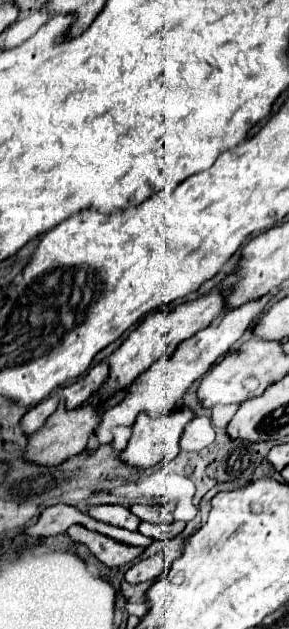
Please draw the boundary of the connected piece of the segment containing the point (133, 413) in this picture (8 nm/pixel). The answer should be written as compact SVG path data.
M267 294L261 300L247 302L241 308L235 308L235 310L227 312L219 320L211 322L205 330L197 332L193 338L183 342L171 358L163 358L163 360L155 362L149 370L145 370L141 376L137 376L135 382L127 388L123 400L117 402L115 406L107 408L99 416L99 424L97 424L95 434L93 434L93 438L97 440L97 446L111 444L113 442L113 428L117 428L117 426L131 426L139 414L147 414L149 418L157 418L157 416L169 414L175 408L175 404L183 398L187 388L195 380L199 380L215 364L215 360L219 356L223 356L231 348L231 344L235 344L243 336L243 332L251 326L255 316L261 314L263 306L269 302L271 296L273 294Z

